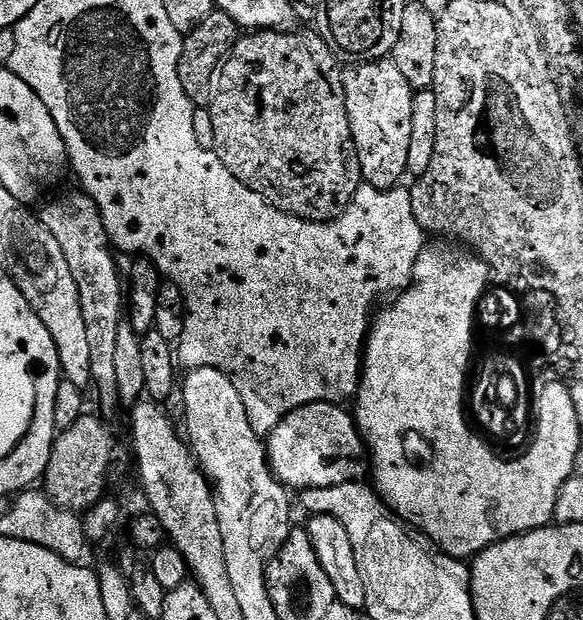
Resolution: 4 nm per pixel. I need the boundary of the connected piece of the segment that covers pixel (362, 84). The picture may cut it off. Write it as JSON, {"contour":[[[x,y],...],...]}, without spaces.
{"contour":[[[390,60],[360,67],[351,78],[345,79],[344,85],[350,136],[361,177],[372,186],[393,187],[410,162],[410,145],[414,142],[415,87]]]}

